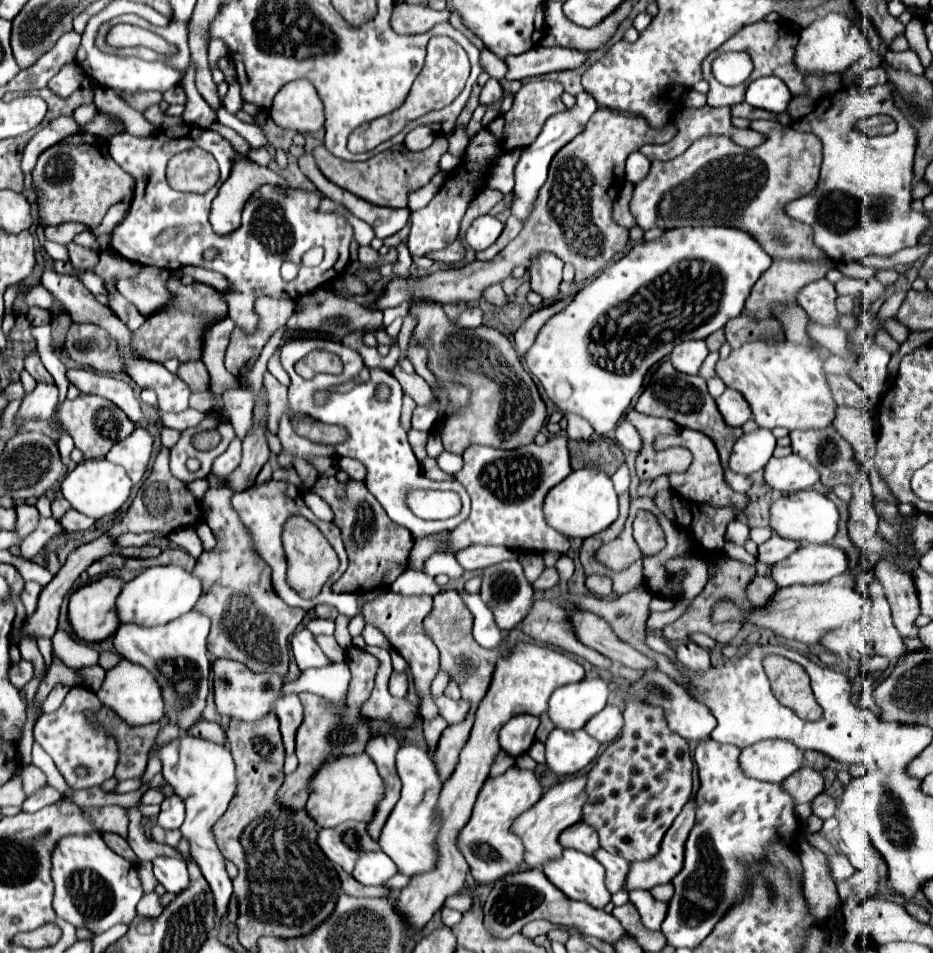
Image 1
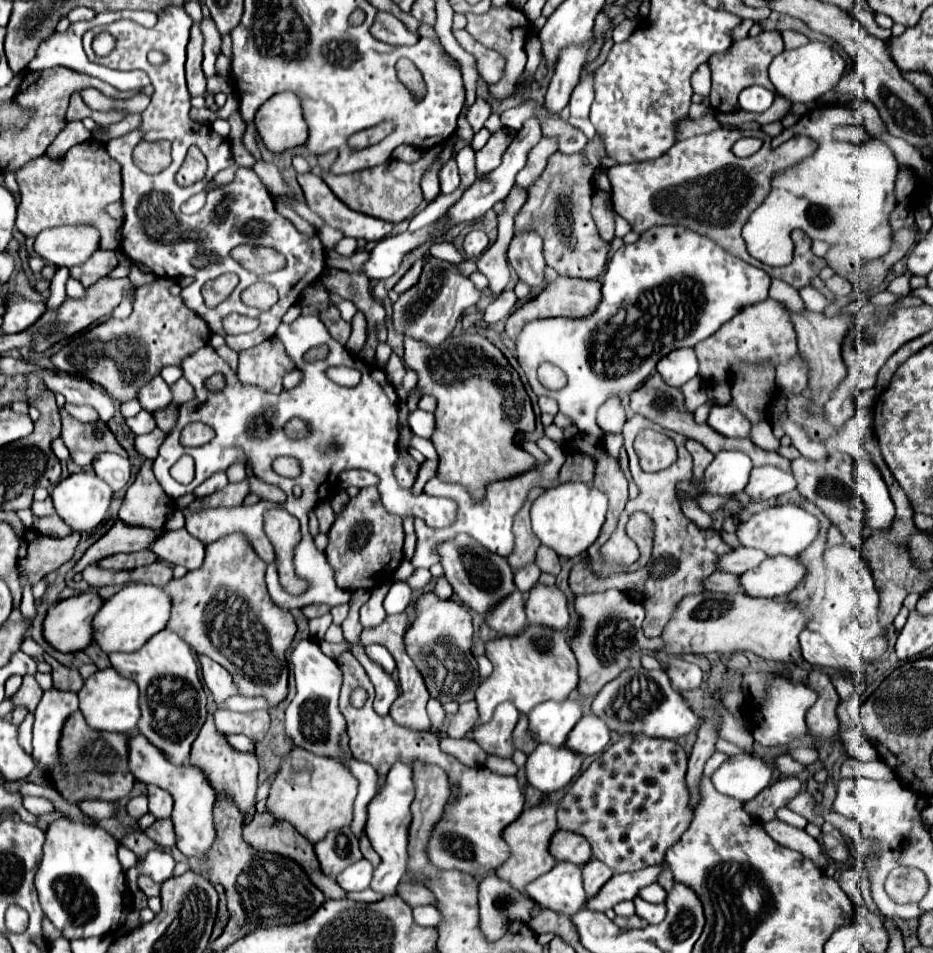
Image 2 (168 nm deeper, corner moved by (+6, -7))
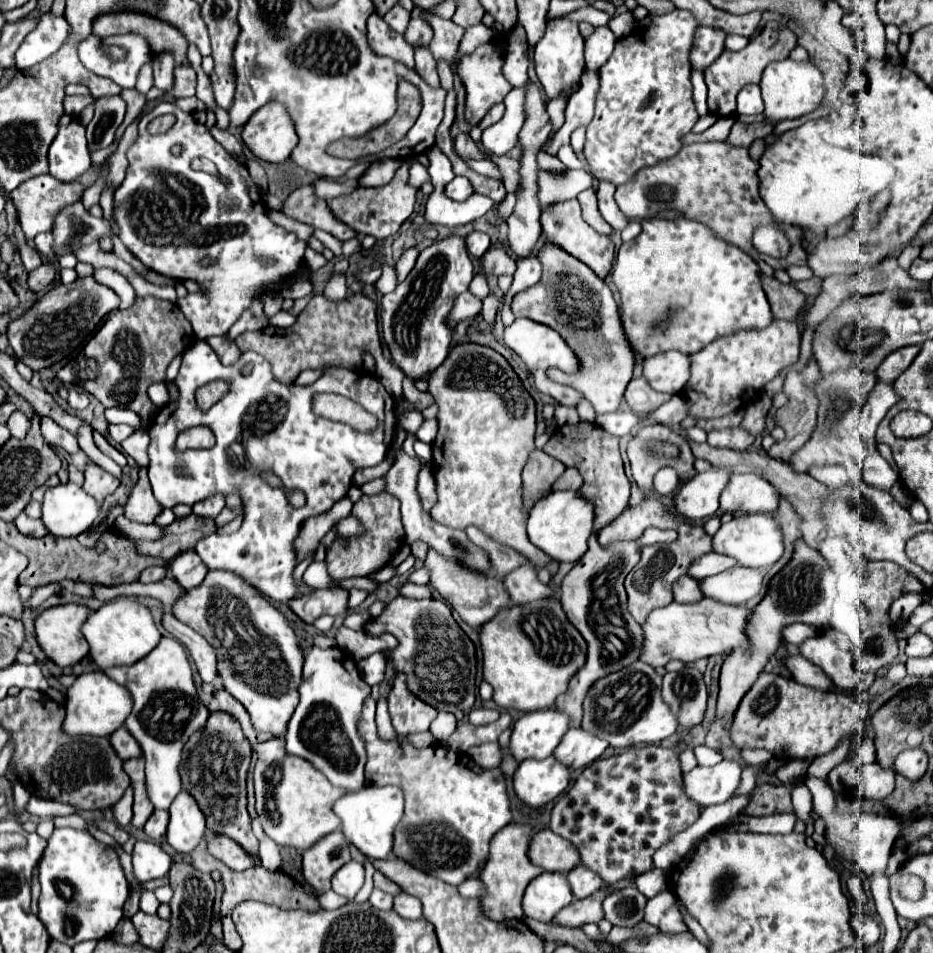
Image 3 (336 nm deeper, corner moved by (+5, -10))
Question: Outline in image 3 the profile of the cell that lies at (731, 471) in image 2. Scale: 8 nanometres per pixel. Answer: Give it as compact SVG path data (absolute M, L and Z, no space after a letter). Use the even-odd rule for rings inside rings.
M711 468L709 472L695 474L673 496L677 514L687 520L703 520L713 516L719 508L719 496L727 486L727 480L727 468Z

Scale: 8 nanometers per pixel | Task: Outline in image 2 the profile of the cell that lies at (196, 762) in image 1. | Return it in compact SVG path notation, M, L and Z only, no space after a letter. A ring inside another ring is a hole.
M132 735L128 739L130 745L130 771L132 775L148 785L158 785L160 789L166 789L174 797L174 811L172 811L172 823L178 837L178 849L186 857L194 857L202 865L202 875L208 879L206 871L206 855L212 849L212 843L216 839L214 829L214 803L216 803L216 789L212 783L208 783L208 777L192 767L190 763L182 763L180 767L174 767L172 761L158 749L144 739L144 735Z

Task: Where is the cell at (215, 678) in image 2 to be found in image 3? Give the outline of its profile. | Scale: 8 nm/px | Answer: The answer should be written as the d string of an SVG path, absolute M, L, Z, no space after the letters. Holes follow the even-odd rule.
M163 610L163 628L189 650L203 682L213 682L217 676L217 656L209 646L209 642L201 634L197 634L193 628L177 620L169 610Z

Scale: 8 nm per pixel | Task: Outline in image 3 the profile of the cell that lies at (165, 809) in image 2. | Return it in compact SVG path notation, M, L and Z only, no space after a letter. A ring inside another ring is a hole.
M167 636L149 652L131 666L119 666L105 670L109 678L125 686L133 698L133 710L125 720L125 728L139 742L145 756L145 774L147 774L147 792L155 808L167 810L175 796L181 792L179 780L179 762L181 750L187 738L205 726L209 710L197 698L197 690L191 676L191 666L185 654L185 648L175 638Z

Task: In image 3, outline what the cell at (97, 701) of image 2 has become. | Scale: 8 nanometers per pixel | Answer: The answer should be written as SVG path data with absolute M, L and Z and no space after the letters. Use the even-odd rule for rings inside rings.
M83 672L65 692L65 704L63 704L65 718L61 728L65 730L65 734L71 736L79 736L79 734L109 736L111 732L115 732L125 724L125 718L131 712L131 704L133 702L127 688L107 678L105 672Z

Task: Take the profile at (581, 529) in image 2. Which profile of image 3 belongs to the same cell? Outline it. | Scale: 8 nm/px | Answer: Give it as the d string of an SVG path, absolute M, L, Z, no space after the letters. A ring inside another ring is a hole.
M563 490L551 492L533 506L527 520L527 536L545 554L559 562L577 562L587 552L587 540L593 530L593 504L587 502L579 492Z

